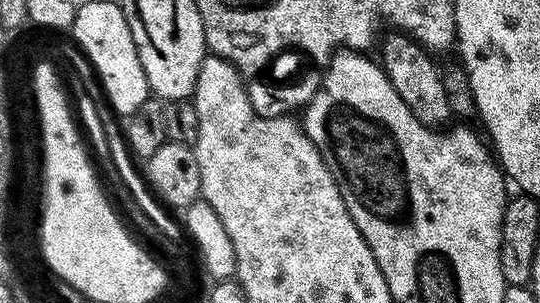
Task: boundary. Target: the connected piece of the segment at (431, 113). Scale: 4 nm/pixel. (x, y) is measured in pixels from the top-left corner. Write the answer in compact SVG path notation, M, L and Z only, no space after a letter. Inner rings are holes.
M398 30L390 34L392 36L387 36L383 40L383 60L381 59L383 73L387 75L389 82L397 90L398 96L423 125L434 128L446 125L449 122L447 120L451 120L453 115L448 95L445 94L442 84L443 72L431 61L432 53L422 44L418 44L410 35Z

